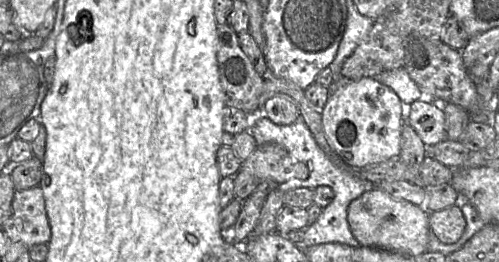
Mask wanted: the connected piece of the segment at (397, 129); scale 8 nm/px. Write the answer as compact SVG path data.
M376 78L349 80L333 89L321 115L328 143L353 169L399 156L403 129L402 102L390 87Z

